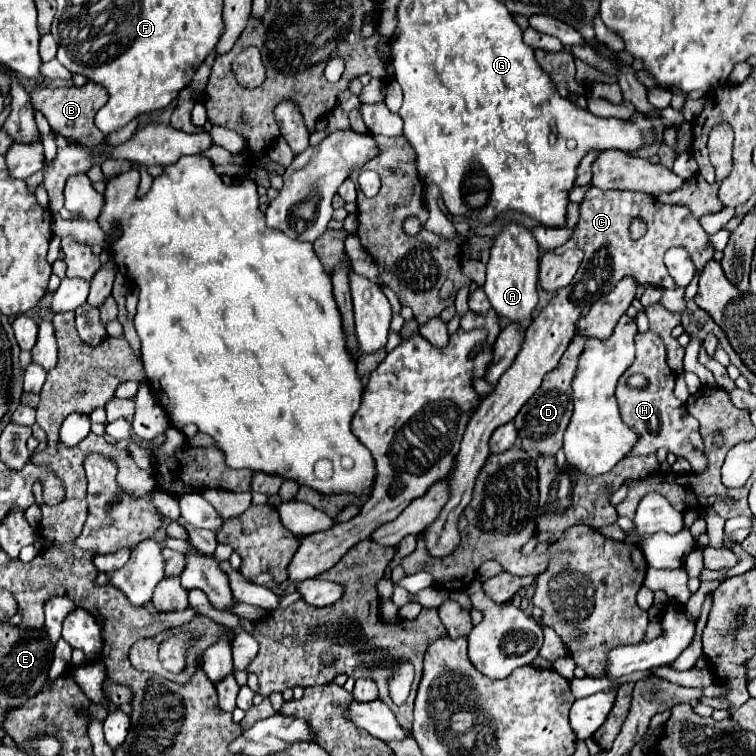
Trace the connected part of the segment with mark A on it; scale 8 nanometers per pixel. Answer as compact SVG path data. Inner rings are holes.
M511 224L505 226L499 236L495 236L491 258L487 262L487 280L483 290L499 318L519 324L521 328L527 328L531 324L533 312L537 308L537 266L539 246L527 228Z

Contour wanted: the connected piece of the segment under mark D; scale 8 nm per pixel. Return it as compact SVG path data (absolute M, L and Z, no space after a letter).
M575 334L571 340L571 346L567 346L565 354L561 356L559 364L555 370L551 370L549 374L545 374L541 388L525 402L525 406L519 410L519 414L515 416L515 428L519 432L519 440L521 440L521 450L527 452L529 456L555 456L557 450L561 448L563 442L563 432L571 420L571 412L573 412L573 390L571 390L571 378L575 374L577 368L577 358L583 350L587 336L583 334Z

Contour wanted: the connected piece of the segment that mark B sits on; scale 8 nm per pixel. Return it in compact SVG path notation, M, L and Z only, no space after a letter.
M87 82L85 86L73 88L37 88L31 92L31 104L35 110L41 110L51 124L51 130L63 134L67 140L79 140L85 146L95 146L105 140L99 134L99 128L93 124L93 116L107 102L107 90L97 82Z

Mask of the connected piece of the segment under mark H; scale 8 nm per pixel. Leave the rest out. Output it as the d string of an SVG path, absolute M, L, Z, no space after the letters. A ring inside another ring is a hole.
M645 332L635 338L637 346L637 358L635 362L625 370L625 374L619 378L617 384L617 402L621 410L623 422L639 436L639 442L633 446L633 456L649 456L655 454L659 448L667 448L677 458L689 460L693 472L705 470L707 460L703 456L703 440L699 436L699 422L687 414L685 404L681 404L673 396L675 388L675 372L667 366L665 358L665 346L657 334ZM635 376L641 376L643 386L633 386L631 380Z

